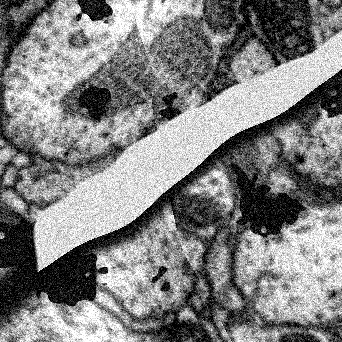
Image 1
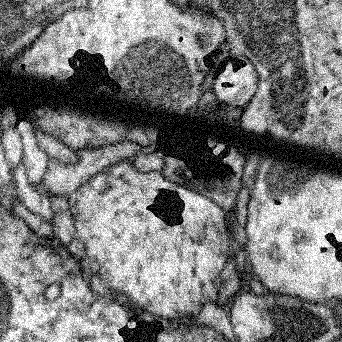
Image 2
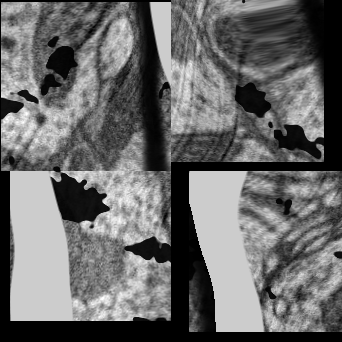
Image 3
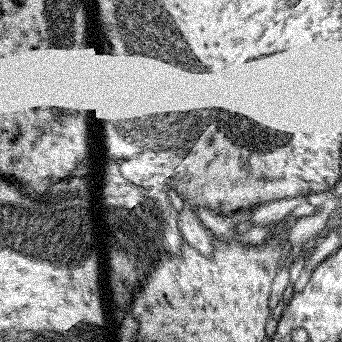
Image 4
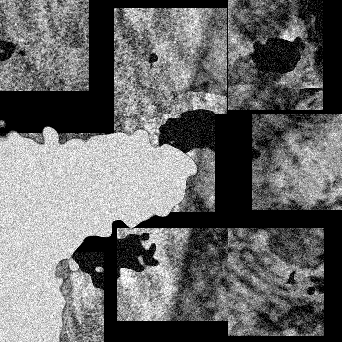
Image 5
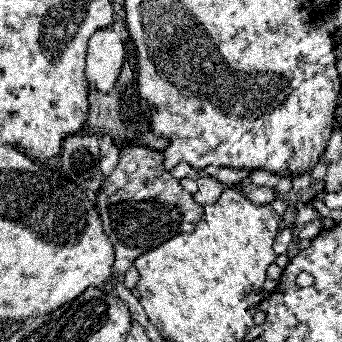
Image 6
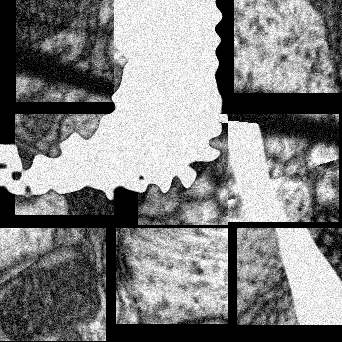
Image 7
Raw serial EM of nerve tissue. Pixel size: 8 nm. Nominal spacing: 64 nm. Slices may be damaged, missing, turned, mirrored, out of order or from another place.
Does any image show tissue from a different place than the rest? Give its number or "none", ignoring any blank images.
5

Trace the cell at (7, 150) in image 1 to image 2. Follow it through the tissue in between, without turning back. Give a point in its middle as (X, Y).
(33, 201)

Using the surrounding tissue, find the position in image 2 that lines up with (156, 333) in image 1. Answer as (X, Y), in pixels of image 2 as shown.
(175, 328)

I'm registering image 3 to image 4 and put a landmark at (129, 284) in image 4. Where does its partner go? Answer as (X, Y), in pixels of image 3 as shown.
(265, 79)

